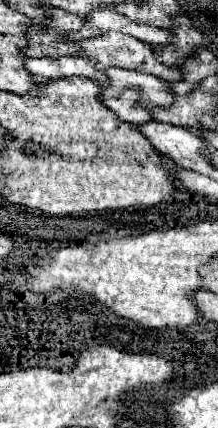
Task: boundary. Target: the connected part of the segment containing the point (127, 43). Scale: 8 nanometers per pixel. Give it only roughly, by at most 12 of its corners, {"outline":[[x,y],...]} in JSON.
{"outline":[[127,34],[87,38],[81,56],[101,70],[149,72],[185,78],[181,68],[159,62],[155,50]]}

